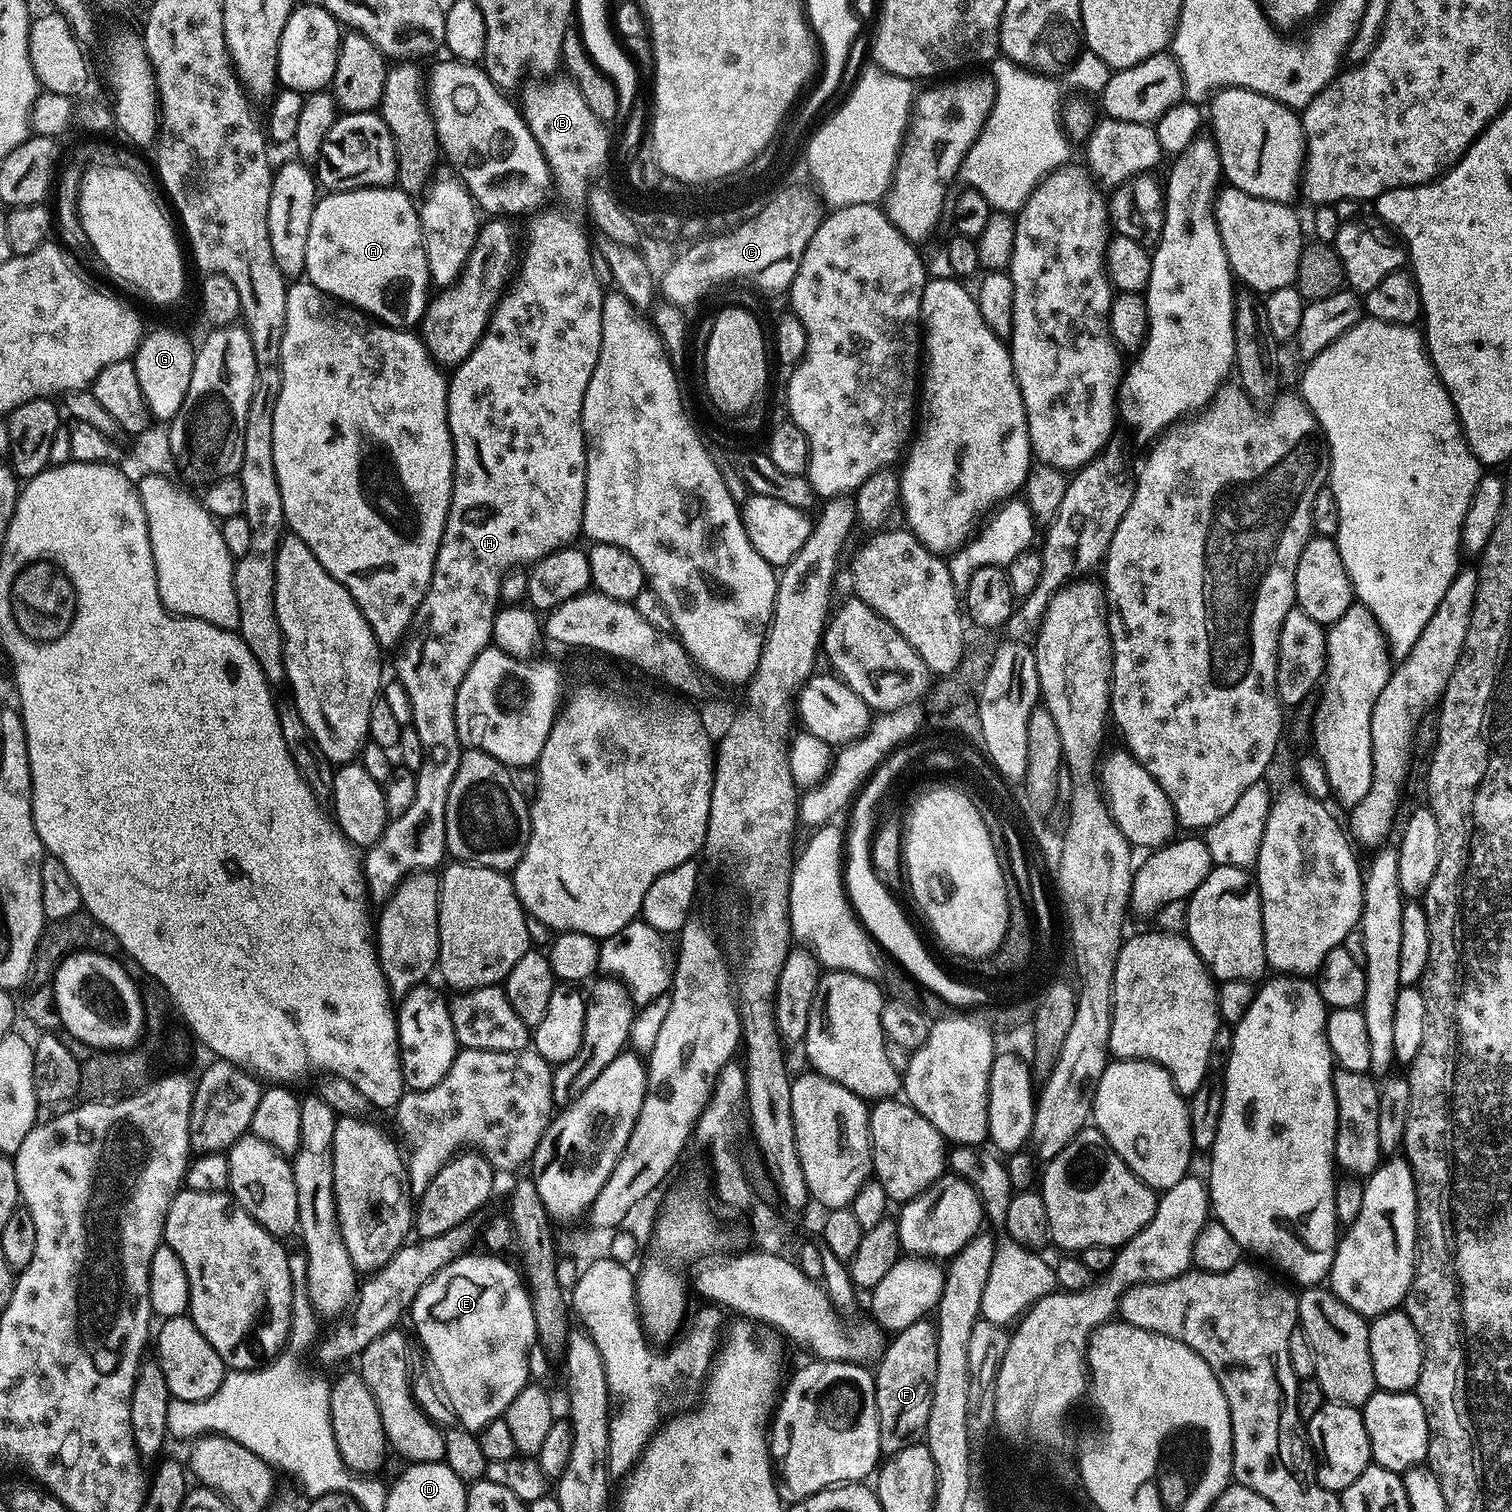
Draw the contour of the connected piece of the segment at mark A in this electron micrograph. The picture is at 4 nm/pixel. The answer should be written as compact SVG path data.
M396 186L357 188L355 192L321 195L310 218L310 234L306 238L304 272L307 279L320 291L345 305L355 306L361 313L385 325L401 330L419 325L430 303L430 277L420 214L412 200L409 193Z

